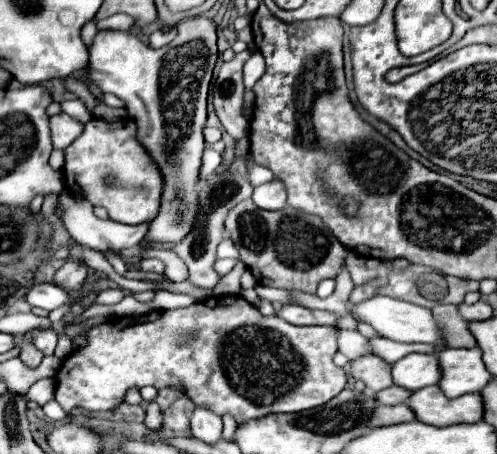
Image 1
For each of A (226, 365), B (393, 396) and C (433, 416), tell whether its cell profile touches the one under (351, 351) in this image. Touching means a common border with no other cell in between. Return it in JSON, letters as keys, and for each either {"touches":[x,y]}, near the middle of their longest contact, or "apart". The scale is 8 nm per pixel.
{"A":{"touches":[336,337]},"B":"apart","C":"apart"}

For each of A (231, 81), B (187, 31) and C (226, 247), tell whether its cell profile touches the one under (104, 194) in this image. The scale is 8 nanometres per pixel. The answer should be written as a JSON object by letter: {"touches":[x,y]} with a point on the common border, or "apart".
{"A":"apart","B":{"touches":[153,163]},"C":"apart"}

